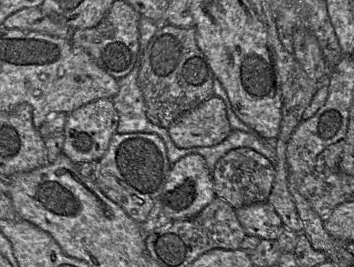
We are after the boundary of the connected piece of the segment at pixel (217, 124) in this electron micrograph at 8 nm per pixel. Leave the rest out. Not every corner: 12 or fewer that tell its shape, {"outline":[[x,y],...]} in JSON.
{"outline":[[212,95],[167,128],[178,148],[210,147],[231,133]]}

